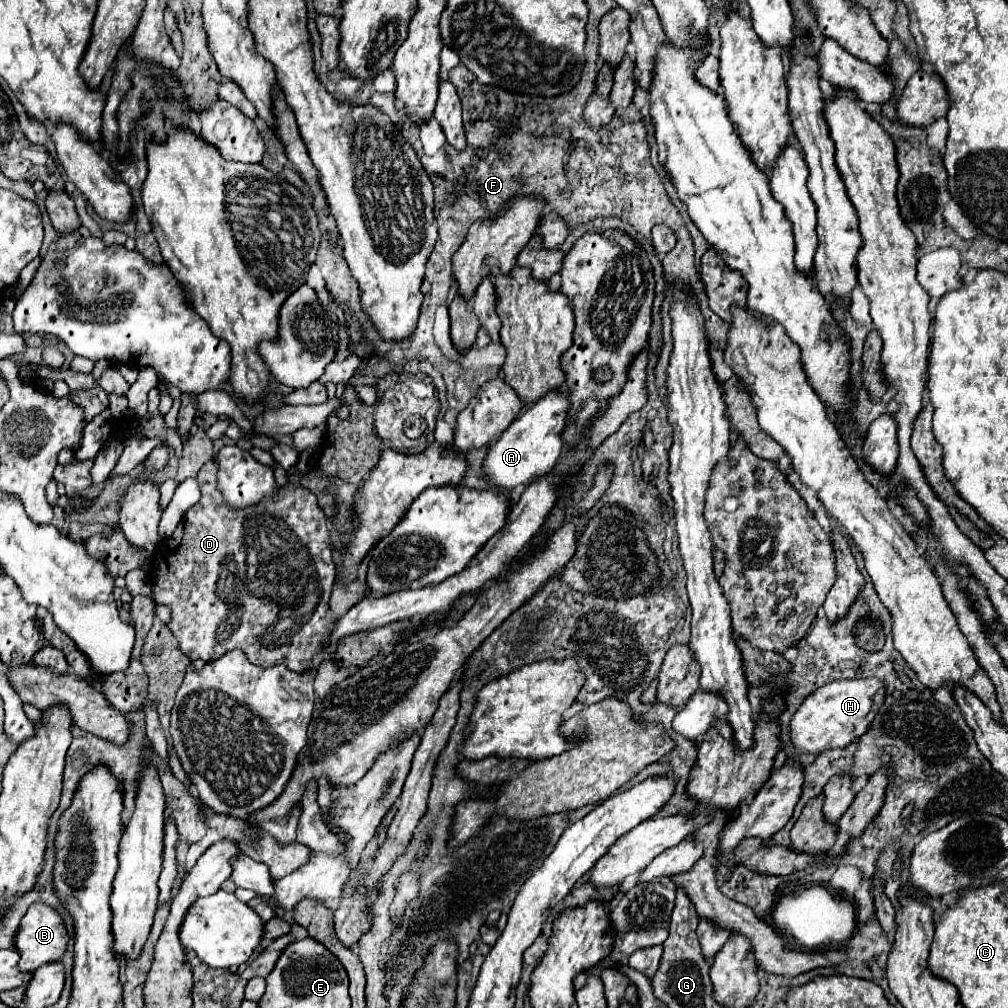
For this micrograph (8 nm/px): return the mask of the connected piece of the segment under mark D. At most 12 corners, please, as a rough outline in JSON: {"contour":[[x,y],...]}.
{"contour":[[217,464],[149,572],[191,660],[323,662],[317,496],[233,510]]}

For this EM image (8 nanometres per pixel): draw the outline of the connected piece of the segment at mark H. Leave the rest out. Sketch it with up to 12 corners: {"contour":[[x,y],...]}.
{"contour":[[835,680],[789,722],[799,754],[851,744],[883,704],[881,680]]}

